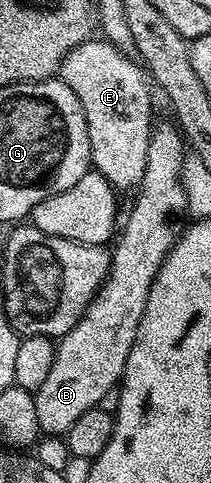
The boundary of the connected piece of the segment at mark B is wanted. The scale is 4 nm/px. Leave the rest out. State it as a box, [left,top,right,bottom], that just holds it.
[34,123,188,434]

